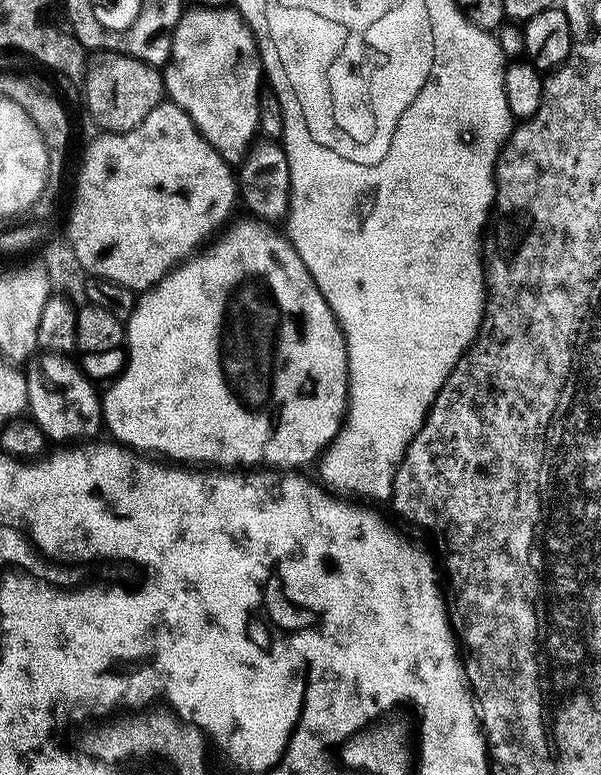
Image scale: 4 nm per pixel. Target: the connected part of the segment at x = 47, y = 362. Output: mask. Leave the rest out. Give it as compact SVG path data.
M47 353L46 355L43 355L40 359L40 368L34 369L32 372L29 371L29 374L27 375L28 377L28 386L27 386L27 400L28 400L28 412L29 415L31 416L31 419L33 420L33 423L41 429L45 437L51 442L66 442L65 444L70 444L73 442L88 442L94 439L97 439L99 436L97 436L100 428L101 430L103 429L104 423L103 423L103 403L101 400L101 397L99 396L99 393L97 392L95 388L97 388L94 384L93 381L90 380L82 370L74 363L74 365L68 361L71 359L68 359L67 357L64 357L63 355L60 354L55 354L55 353Z

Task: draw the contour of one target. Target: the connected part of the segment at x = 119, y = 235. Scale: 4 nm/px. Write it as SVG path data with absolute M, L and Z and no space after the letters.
M161 102L156 104L150 110L150 114L146 114L146 118L142 118L142 122L138 126L134 126L129 132L100 134L100 137L85 150L84 161L80 164L80 177L76 180L76 197L72 200L72 213L68 216L66 240L71 244L88 274L113 280L139 294L154 287L173 268L183 264L199 249L196 248L199 244L205 243L204 245L207 245L213 239L212 232L217 231L216 233L219 233L225 227L223 224L227 222L228 215L235 210L236 202L238 206L238 176L233 165L223 160L220 157L220 152L214 150L214 146L210 146L210 142L206 142L206 138L182 109L171 102Z

